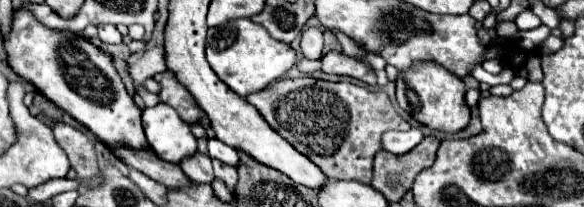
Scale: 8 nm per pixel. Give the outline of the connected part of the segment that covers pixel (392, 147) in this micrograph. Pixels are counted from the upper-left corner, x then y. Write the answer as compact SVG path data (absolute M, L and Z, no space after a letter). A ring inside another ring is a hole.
M412 127L408 131L388 131L382 137L382 145L386 151L394 155L404 155L412 151L420 141L424 139L424 133L420 127Z

